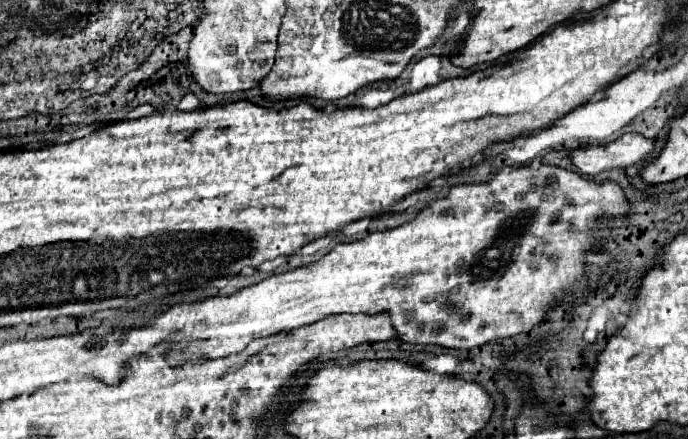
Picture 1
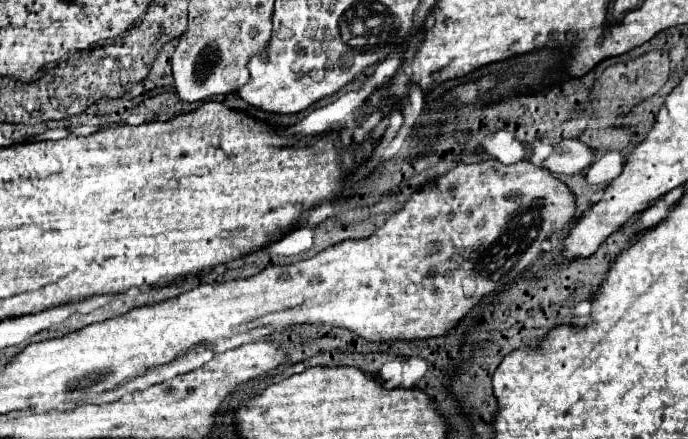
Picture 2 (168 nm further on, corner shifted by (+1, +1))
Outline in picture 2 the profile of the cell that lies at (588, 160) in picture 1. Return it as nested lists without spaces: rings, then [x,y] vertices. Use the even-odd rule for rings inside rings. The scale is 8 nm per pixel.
[[[563,140],[553,146],[551,156],[541,162],[541,168],[553,174],[579,174],[593,158],[595,152],[579,140]]]

